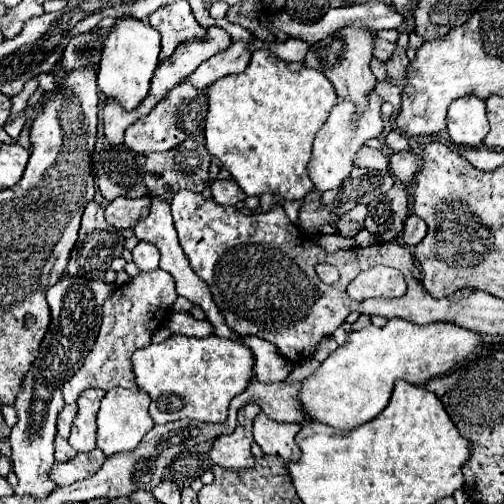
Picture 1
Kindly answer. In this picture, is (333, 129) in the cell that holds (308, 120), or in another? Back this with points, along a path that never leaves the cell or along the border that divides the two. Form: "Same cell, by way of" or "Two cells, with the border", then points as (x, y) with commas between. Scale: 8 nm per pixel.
Two cells, with the border (315, 190), (307, 170), (311, 159), (313, 142), (318, 131), (322, 129), (324, 123), (328, 120), (339, 98)

